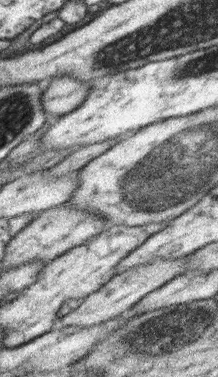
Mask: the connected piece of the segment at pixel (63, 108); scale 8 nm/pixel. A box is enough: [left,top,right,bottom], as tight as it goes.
[42,74,91,116]

